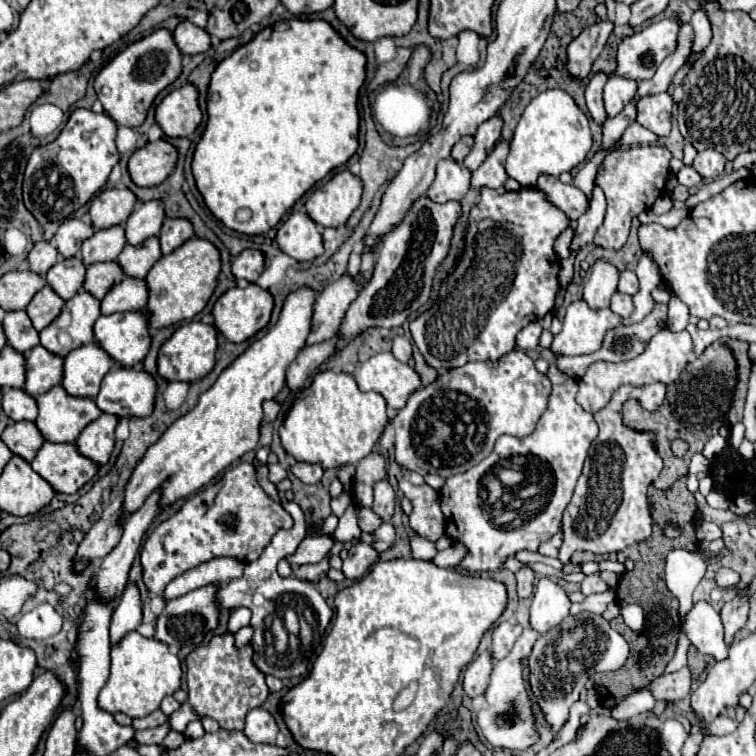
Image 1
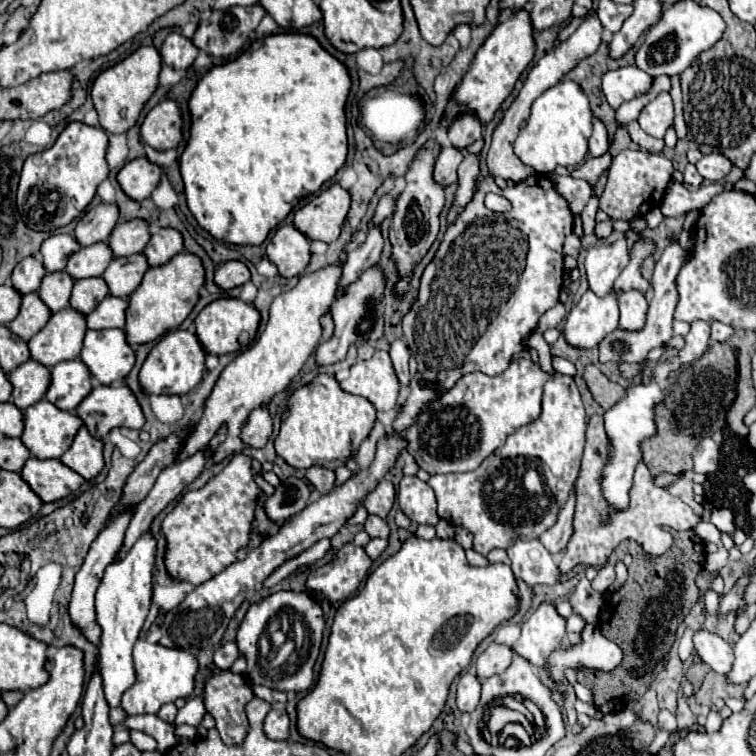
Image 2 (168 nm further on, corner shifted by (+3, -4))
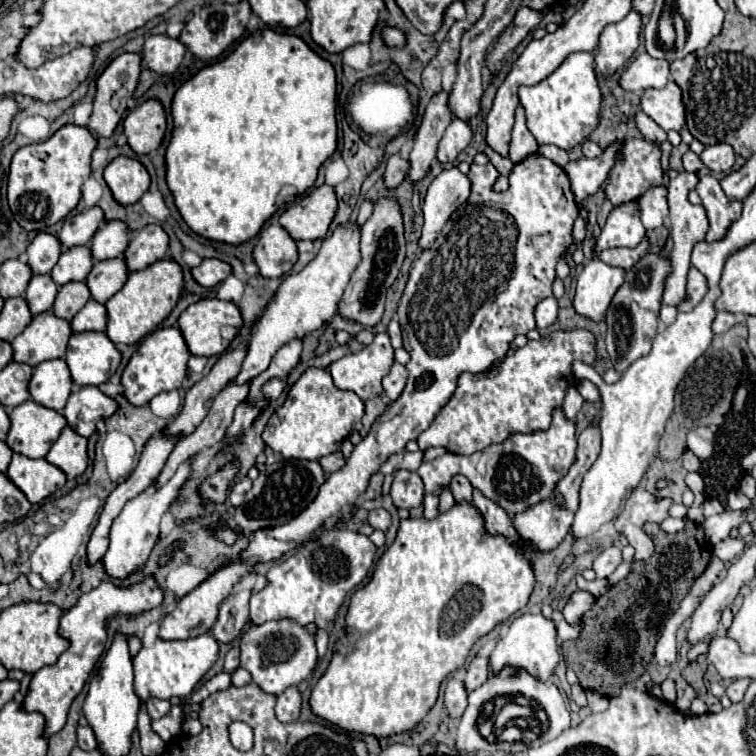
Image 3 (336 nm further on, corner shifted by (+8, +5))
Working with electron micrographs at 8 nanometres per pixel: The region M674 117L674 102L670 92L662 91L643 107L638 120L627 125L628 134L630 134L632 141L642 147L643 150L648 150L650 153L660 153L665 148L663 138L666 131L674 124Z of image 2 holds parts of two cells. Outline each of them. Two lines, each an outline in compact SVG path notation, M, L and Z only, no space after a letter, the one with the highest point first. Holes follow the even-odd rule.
M662 91L643 107L637 123L651 137L663 139L674 124L674 117L674 102L670 92Z
M637 120L629 123L627 130L632 141L638 144L639 147L642 147L643 150L648 150L650 153L660 153L664 150L665 143L663 139L656 139L648 135L648 133L645 133L645 131L640 128L640 124L637 123Z

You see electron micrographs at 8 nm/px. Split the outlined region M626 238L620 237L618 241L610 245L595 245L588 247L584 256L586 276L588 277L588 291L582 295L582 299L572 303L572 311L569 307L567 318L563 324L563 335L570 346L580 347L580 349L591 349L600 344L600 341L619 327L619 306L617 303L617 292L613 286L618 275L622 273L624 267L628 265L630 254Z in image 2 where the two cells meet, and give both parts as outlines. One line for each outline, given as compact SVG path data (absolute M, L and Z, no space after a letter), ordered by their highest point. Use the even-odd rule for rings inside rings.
M620 237L610 245L588 247L584 253L589 288L598 297L605 297L614 290L615 280L628 265L630 254L626 244L626 238Z
M588 289L579 301L569 307L563 324L563 335L570 346L591 349L619 327L617 292L598 297Z

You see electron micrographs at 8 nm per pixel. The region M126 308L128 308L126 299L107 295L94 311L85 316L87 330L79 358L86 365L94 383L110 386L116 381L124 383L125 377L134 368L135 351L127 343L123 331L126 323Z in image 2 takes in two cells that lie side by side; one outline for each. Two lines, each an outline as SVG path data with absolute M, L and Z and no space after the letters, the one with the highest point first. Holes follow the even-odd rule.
M107 295L86 318L87 330L123 329L126 323L126 299Z
M123 329L86 330L79 358L86 365L94 383L100 385L112 386L116 381L124 383L135 365L135 351L127 343Z

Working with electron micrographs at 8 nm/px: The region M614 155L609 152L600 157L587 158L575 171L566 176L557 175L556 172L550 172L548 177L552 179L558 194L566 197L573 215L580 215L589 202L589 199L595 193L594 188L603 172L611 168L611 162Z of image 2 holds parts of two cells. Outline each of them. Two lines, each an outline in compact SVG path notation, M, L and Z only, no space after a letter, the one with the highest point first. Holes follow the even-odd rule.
M609 152L595 158L587 156L584 162L582 162L575 171L571 172L571 175L573 175L574 178L585 179L590 186L595 188L599 177L601 177L603 172L611 168L613 156L614 155L610 155Z
M550 172L548 177L554 182L558 194L566 197L573 215L582 214L589 199L595 193L594 188L585 179L574 178L571 174L561 176L556 172Z

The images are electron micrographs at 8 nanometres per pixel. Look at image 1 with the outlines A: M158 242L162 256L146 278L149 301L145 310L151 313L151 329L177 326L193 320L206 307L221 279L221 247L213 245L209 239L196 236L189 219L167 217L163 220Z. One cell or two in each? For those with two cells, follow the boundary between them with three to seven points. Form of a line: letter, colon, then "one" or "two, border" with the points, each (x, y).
A: two, border (195, 236), (192, 236), (170, 252), (162, 254)

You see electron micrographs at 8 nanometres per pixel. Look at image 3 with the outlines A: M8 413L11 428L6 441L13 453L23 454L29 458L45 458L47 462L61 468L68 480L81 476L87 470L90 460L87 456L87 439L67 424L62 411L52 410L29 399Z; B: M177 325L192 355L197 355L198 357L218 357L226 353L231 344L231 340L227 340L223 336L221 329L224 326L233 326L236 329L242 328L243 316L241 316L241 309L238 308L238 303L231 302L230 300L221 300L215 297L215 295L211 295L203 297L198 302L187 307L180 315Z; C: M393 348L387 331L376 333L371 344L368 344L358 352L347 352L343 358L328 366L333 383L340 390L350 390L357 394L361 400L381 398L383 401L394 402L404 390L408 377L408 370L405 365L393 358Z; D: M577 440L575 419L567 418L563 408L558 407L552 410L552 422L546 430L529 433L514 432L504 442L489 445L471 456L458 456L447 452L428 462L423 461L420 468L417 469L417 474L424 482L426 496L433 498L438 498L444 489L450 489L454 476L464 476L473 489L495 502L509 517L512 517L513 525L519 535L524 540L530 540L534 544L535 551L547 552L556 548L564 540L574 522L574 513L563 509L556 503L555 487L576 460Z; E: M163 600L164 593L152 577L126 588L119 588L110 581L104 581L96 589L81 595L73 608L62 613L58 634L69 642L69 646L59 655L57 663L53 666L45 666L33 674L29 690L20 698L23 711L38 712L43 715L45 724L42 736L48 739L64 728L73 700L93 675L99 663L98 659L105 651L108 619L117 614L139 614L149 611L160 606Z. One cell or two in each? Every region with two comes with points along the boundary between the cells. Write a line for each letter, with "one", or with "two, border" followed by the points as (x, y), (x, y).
A: two, border (67, 424), (50, 446), (45, 457)
B: one
C: two, border (394, 359), (390, 369), (381, 380), (387, 400)
D: two, border (554, 496), (552, 495), (539, 501), (523, 512), (511, 516)
E: one

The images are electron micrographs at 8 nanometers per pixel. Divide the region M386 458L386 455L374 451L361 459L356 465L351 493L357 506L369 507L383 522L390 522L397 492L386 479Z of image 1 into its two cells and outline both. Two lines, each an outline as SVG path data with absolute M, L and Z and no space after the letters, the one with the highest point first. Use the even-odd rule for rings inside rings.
M374 451L357 463L354 484L351 487L353 501L357 506L371 508L375 483L387 477L386 458L386 455Z
M387 479L377 481L374 486L374 498L371 510L380 517L383 522L390 522L396 507L396 494L394 488Z

